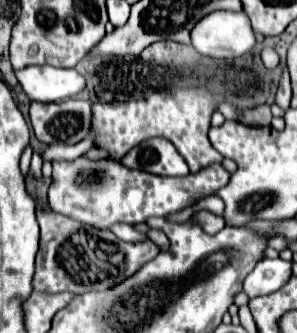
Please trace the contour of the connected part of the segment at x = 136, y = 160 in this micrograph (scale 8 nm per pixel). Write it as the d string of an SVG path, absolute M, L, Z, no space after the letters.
M166 138L144 140L122 158L122 164L158 176L186 176L190 172L184 158Z

